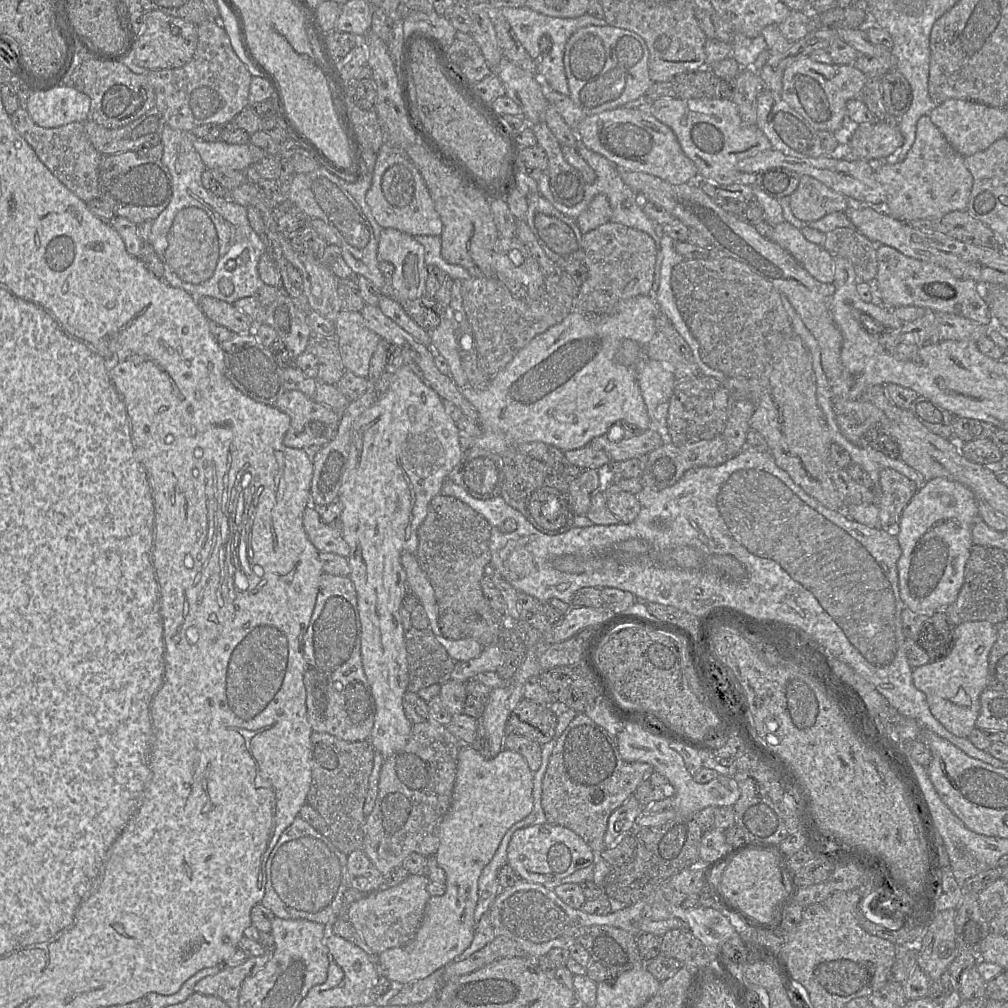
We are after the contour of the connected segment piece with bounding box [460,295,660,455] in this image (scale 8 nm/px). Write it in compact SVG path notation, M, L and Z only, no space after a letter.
M639 295L621 301L616 306L616 309L609 315L583 314L572 311L562 322L548 328L544 333L533 338L528 345L516 354L512 361L503 370L492 378L486 389L476 390L472 388L469 383L466 385L466 388L460 388L460 393L478 412L478 425L481 429L479 437L470 437L468 435L461 434L460 446L462 447L462 450L464 451L471 447L479 447L495 454L502 455L507 450L515 450L515 446L518 446L519 444L540 441L566 452L569 450L583 448L587 446L592 439L604 434L610 435L612 431L640 435L643 432L650 430L649 427L651 419L649 416L649 410L646 407L640 391L638 383L638 370L636 367L627 367L618 363L615 359L615 354L620 343L625 339L634 340L641 347L644 347L647 343L649 343L656 332L656 318L659 313L660 308L656 299L649 295Z

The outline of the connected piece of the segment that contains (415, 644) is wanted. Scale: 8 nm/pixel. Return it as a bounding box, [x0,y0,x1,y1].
[405,627,455,693]

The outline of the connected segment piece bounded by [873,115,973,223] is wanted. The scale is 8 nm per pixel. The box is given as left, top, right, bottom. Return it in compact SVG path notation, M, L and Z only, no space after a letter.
M928 115L919 118L914 142L901 162L883 161L875 166L877 180L887 194L884 211L897 220L910 223L913 220L939 218L953 211L966 210L973 178L965 166L964 157L956 152Z

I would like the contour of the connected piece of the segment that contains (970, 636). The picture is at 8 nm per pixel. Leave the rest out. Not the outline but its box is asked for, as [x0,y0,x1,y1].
[912,621,998,738]

